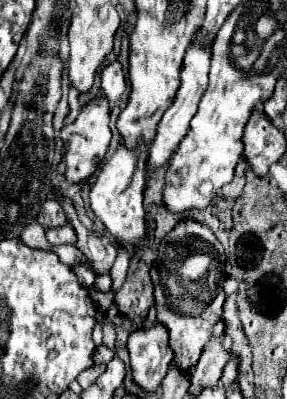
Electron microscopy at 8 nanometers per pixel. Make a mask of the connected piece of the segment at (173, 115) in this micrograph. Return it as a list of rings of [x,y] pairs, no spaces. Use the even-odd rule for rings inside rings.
[[[192,40],[192,44],[188,46],[186,50],[186,56],[184,56],[184,66],[182,66],[182,84],[180,84],[180,90],[172,102],[172,106],[164,112],[160,124],[158,124],[158,134],[150,146],[150,156],[148,156],[148,164],[152,168],[160,168],[172,154],[174,150],[178,148],[180,140],[186,136],[186,130],[188,130],[188,122],[192,120],[192,116],[196,114],[198,110],[198,102],[202,98],[202,94],[206,92],[206,86],[208,86],[208,72],[210,72],[210,60],[212,60],[212,44],[206,44],[206,42],[200,42],[200,40]]]

